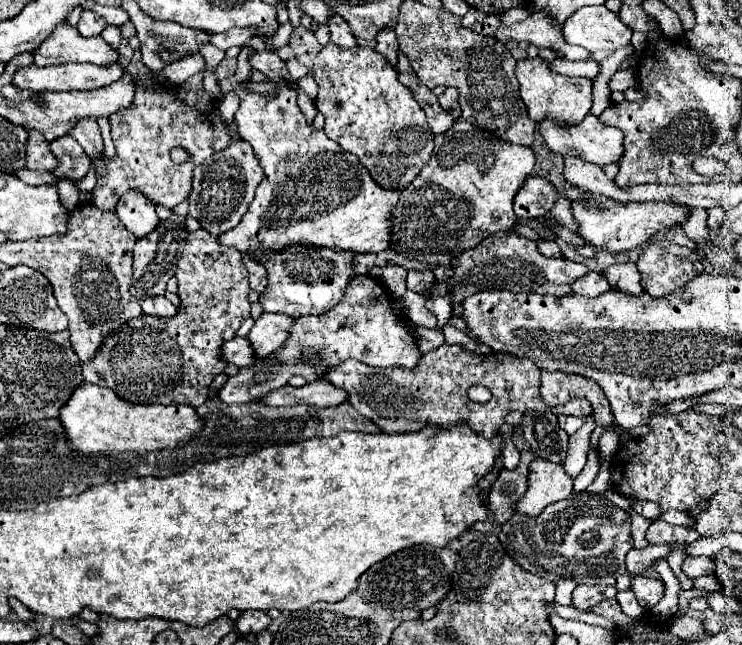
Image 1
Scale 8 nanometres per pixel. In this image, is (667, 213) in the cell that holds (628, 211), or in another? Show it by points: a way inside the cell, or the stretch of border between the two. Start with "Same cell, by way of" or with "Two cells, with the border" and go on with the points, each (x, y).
Same cell, by way of (648, 210)

